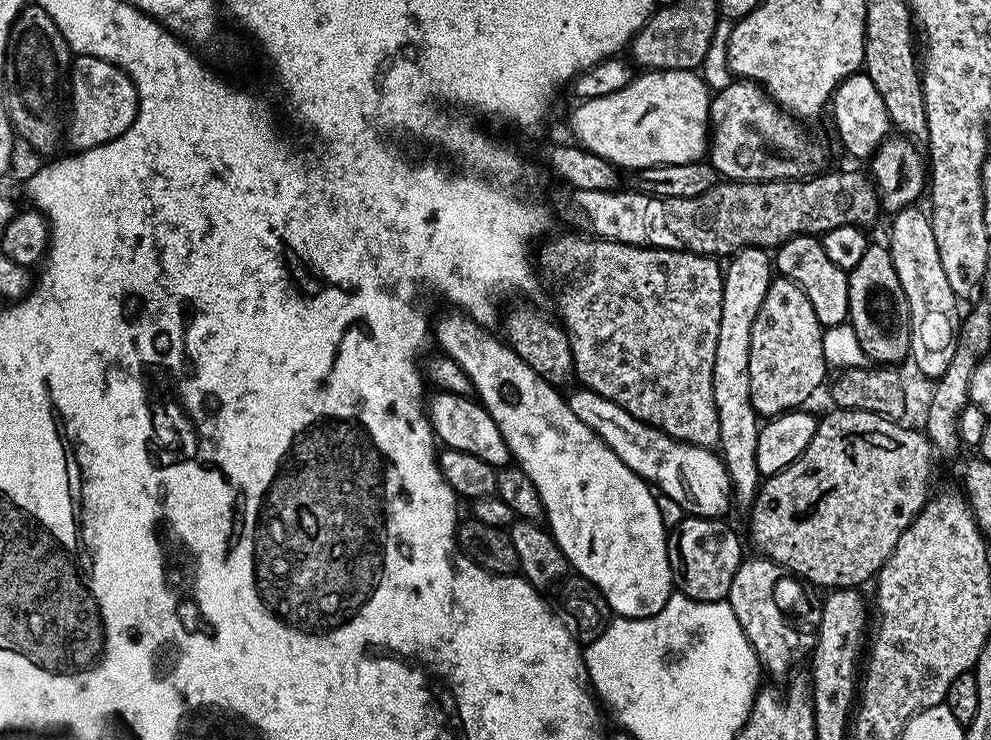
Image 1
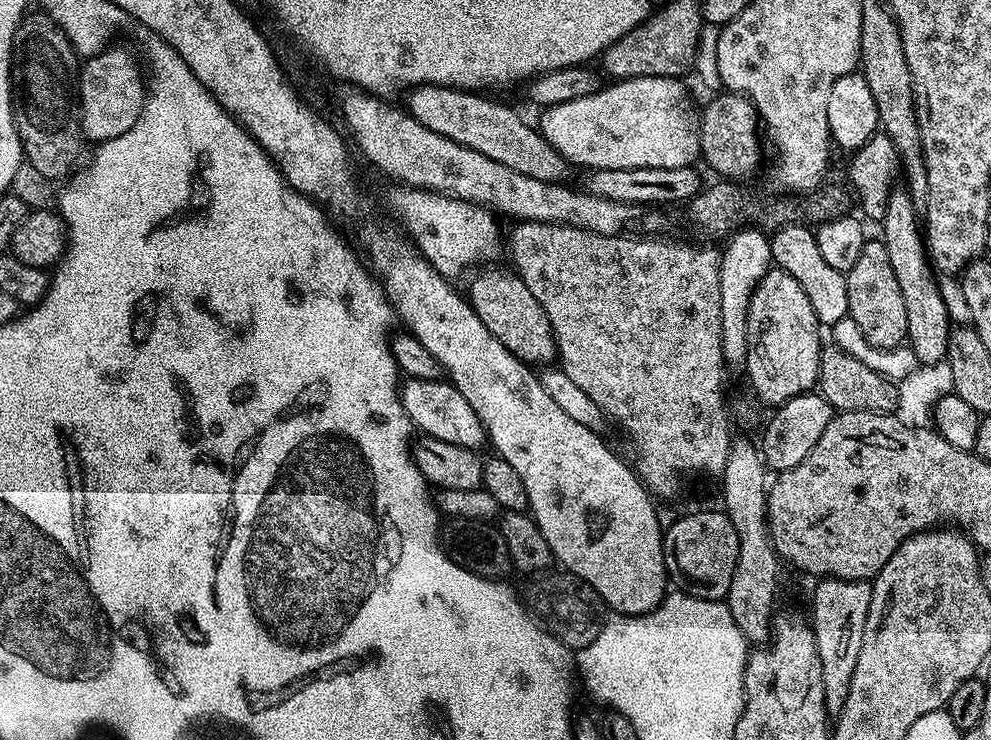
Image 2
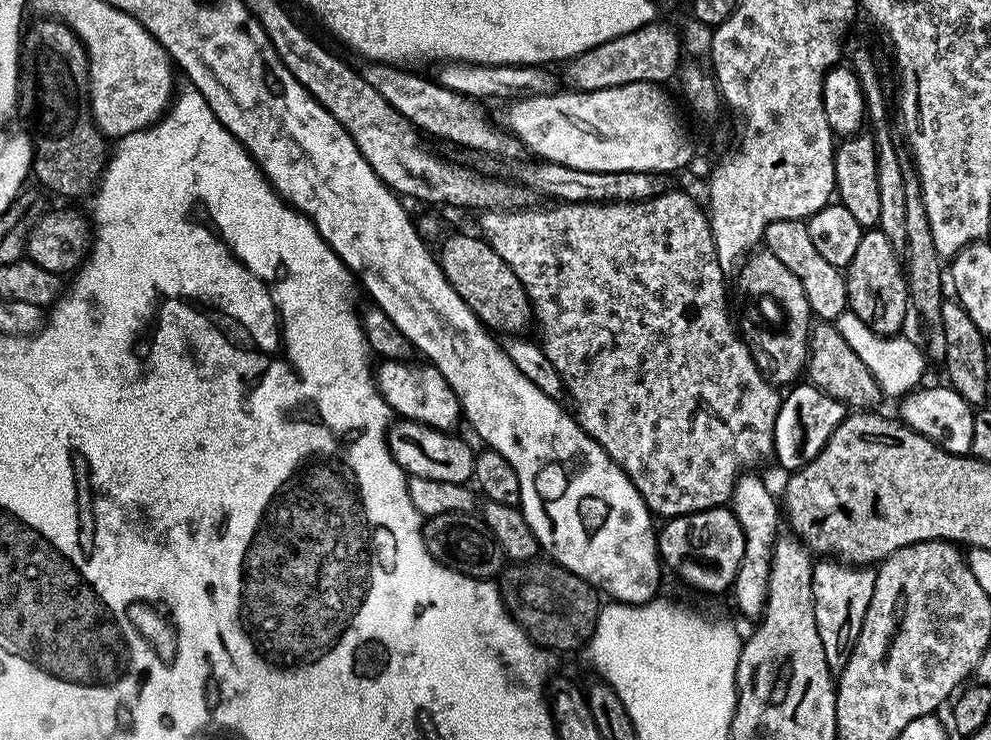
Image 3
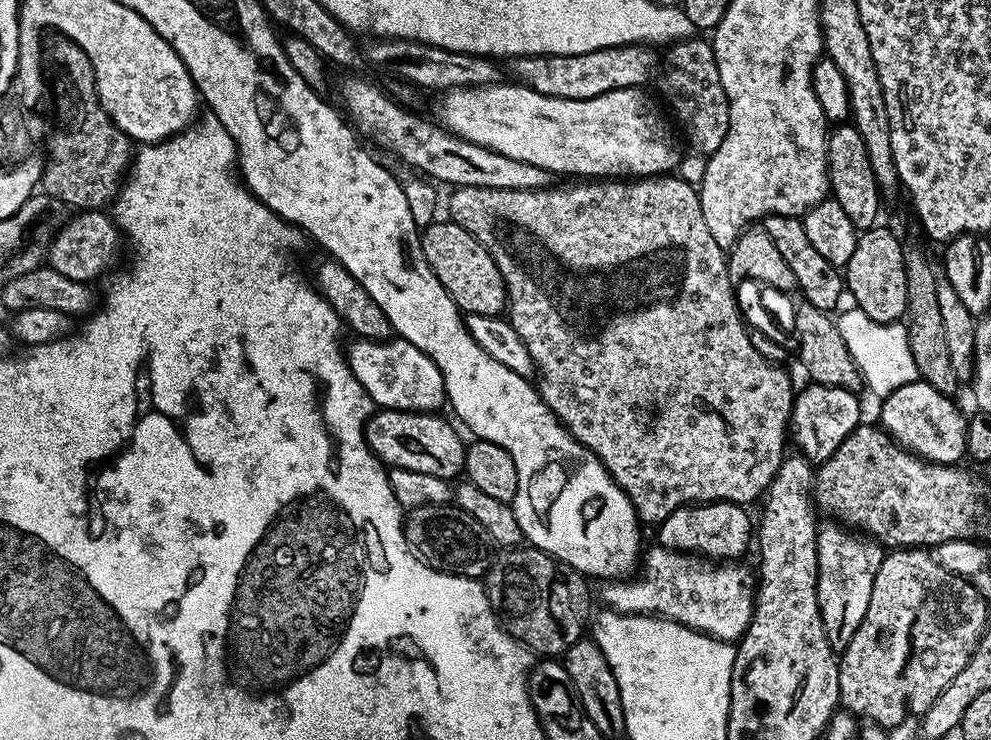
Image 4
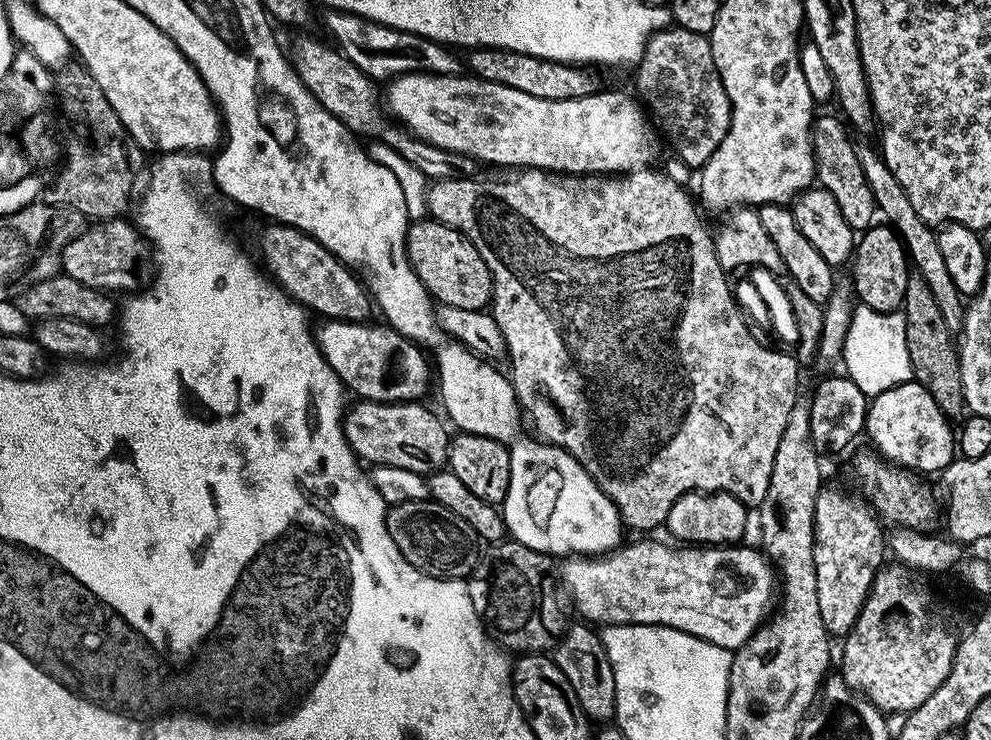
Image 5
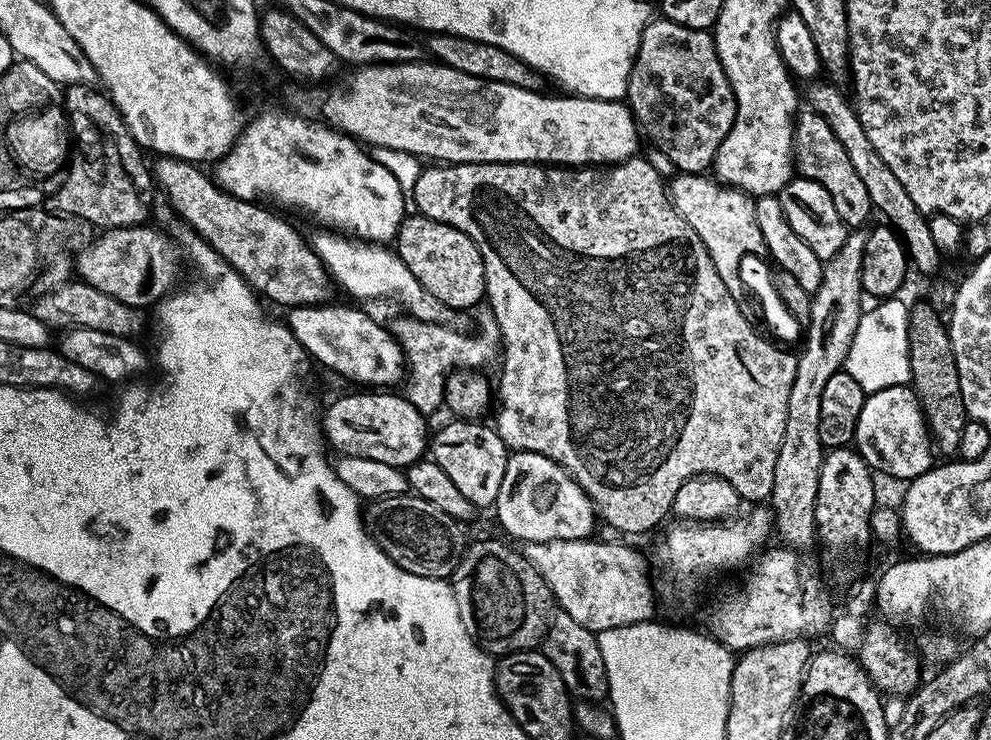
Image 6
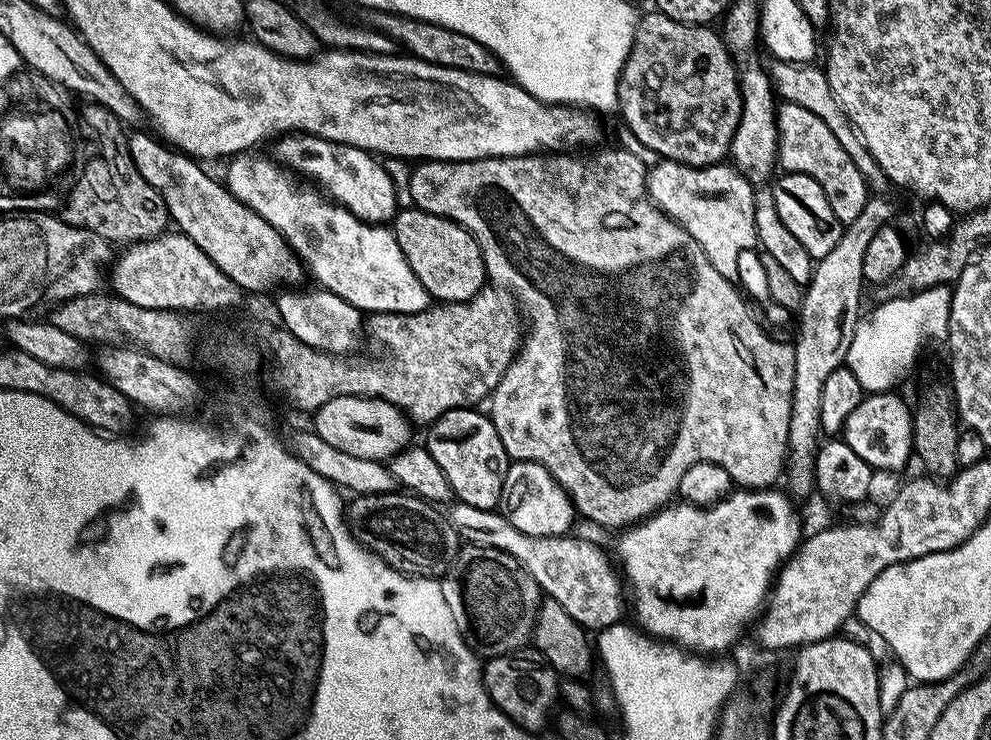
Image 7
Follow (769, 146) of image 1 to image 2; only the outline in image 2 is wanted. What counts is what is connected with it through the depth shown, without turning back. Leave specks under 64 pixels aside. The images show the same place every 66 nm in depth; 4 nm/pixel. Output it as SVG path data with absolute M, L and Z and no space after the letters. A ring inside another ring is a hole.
M721 91L699 113L700 156L720 178L748 176L760 164L760 140L762 144L762 121L747 96L738 92Z

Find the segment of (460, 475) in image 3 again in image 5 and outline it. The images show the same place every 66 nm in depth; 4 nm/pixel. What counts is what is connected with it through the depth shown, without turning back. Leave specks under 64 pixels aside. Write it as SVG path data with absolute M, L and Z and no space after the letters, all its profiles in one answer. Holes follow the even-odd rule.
M378 400L356 402L356 405L353 408L351 405L344 414L346 442L361 461L369 460L369 465L372 466L377 464L398 466L402 470L414 470L421 474L439 472L448 462L450 432L444 429L443 419L440 421L430 409L423 408L422 405L423 403L420 402L381 402Z

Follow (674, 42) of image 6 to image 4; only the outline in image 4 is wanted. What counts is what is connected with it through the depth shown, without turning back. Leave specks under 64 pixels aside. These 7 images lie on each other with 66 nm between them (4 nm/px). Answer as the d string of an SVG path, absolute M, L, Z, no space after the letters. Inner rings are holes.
M684 38L681 39L679 42L673 43L671 47L667 49L669 50L668 53L663 53L662 56L662 63L659 65L658 68L658 76L660 72L660 92L664 95L664 100L668 103L667 111L671 113L673 112L676 115L676 120L680 123L680 128L684 131L684 136L688 139L688 144L693 153L699 154L705 158L711 156L714 150L718 150L718 146L722 146L722 142L726 138L726 130L730 126L730 114L728 113L728 99L726 98L726 90L722 90L722 78L718 78L718 62L714 58L714 50L712 49L711 43L707 39L704 40L688 40L692 38Z

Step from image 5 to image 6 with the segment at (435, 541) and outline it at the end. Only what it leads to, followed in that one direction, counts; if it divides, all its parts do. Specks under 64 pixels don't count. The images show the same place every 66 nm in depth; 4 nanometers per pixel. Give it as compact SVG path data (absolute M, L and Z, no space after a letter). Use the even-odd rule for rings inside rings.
M415 494L371 501L366 508L366 527L372 539L399 568L435 580L451 577L468 545L465 527L459 521L438 510L434 502L426 502Z

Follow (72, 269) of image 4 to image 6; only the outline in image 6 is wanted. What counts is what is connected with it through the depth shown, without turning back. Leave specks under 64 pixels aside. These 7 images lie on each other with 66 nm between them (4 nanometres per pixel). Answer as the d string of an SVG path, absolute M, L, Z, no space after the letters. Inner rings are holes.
M135 224L130 228L110 228L99 233L100 236L96 241L91 244L91 242L85 243L81 247L80 251L75 253L74 256L74 272L79 279L83 280L84 283L94 286L94 290L102 290L102 294L110 294L110 298L118 298L118 302L123 304L128 304L131 308L139 308L141 310L147 309L146 306L155 305L157 302L164 299L165 296L169 295L177 287L176 279L180 276L180 256L182 260L182 252L178 247L177 241L176 244L167 236L164 232L159 232L156 228L148 228L144 224Z

